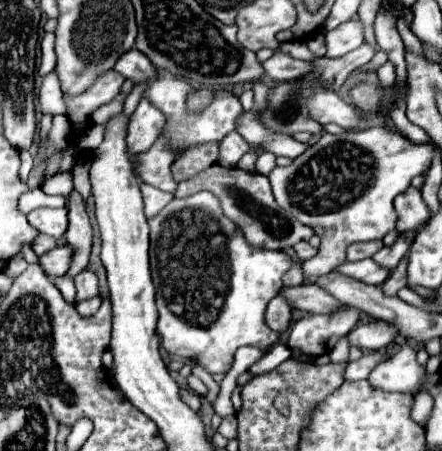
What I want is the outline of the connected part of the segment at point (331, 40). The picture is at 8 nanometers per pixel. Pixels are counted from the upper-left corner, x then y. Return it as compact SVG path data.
M356 19L346 21L332 31L326 31L324 39L326 39L326 49L328 49L326 57L342 57L362 45L364 41L362 21L356 21Z

